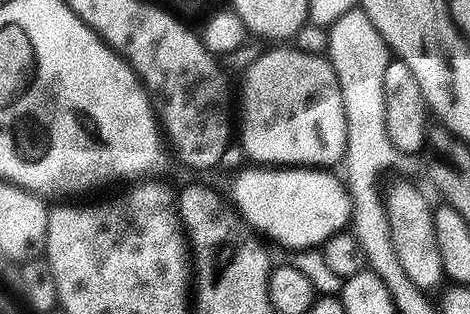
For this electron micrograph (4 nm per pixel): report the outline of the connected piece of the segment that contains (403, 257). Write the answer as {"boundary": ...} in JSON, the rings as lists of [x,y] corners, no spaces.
{"boundary":[[[396,181],[387,186],[384,209],[388,212],[390,235],[394,239],[394,247],[398,251],[398,263],[406,270],[406,275],[414,279],[419,289],[432,291],[432,288],[445,280],[442,255],[439,254],[438,239],[435,237],[435,219],[433,206],[428,206],[426,198],[420,194],[416,185],[408,181]]]}

